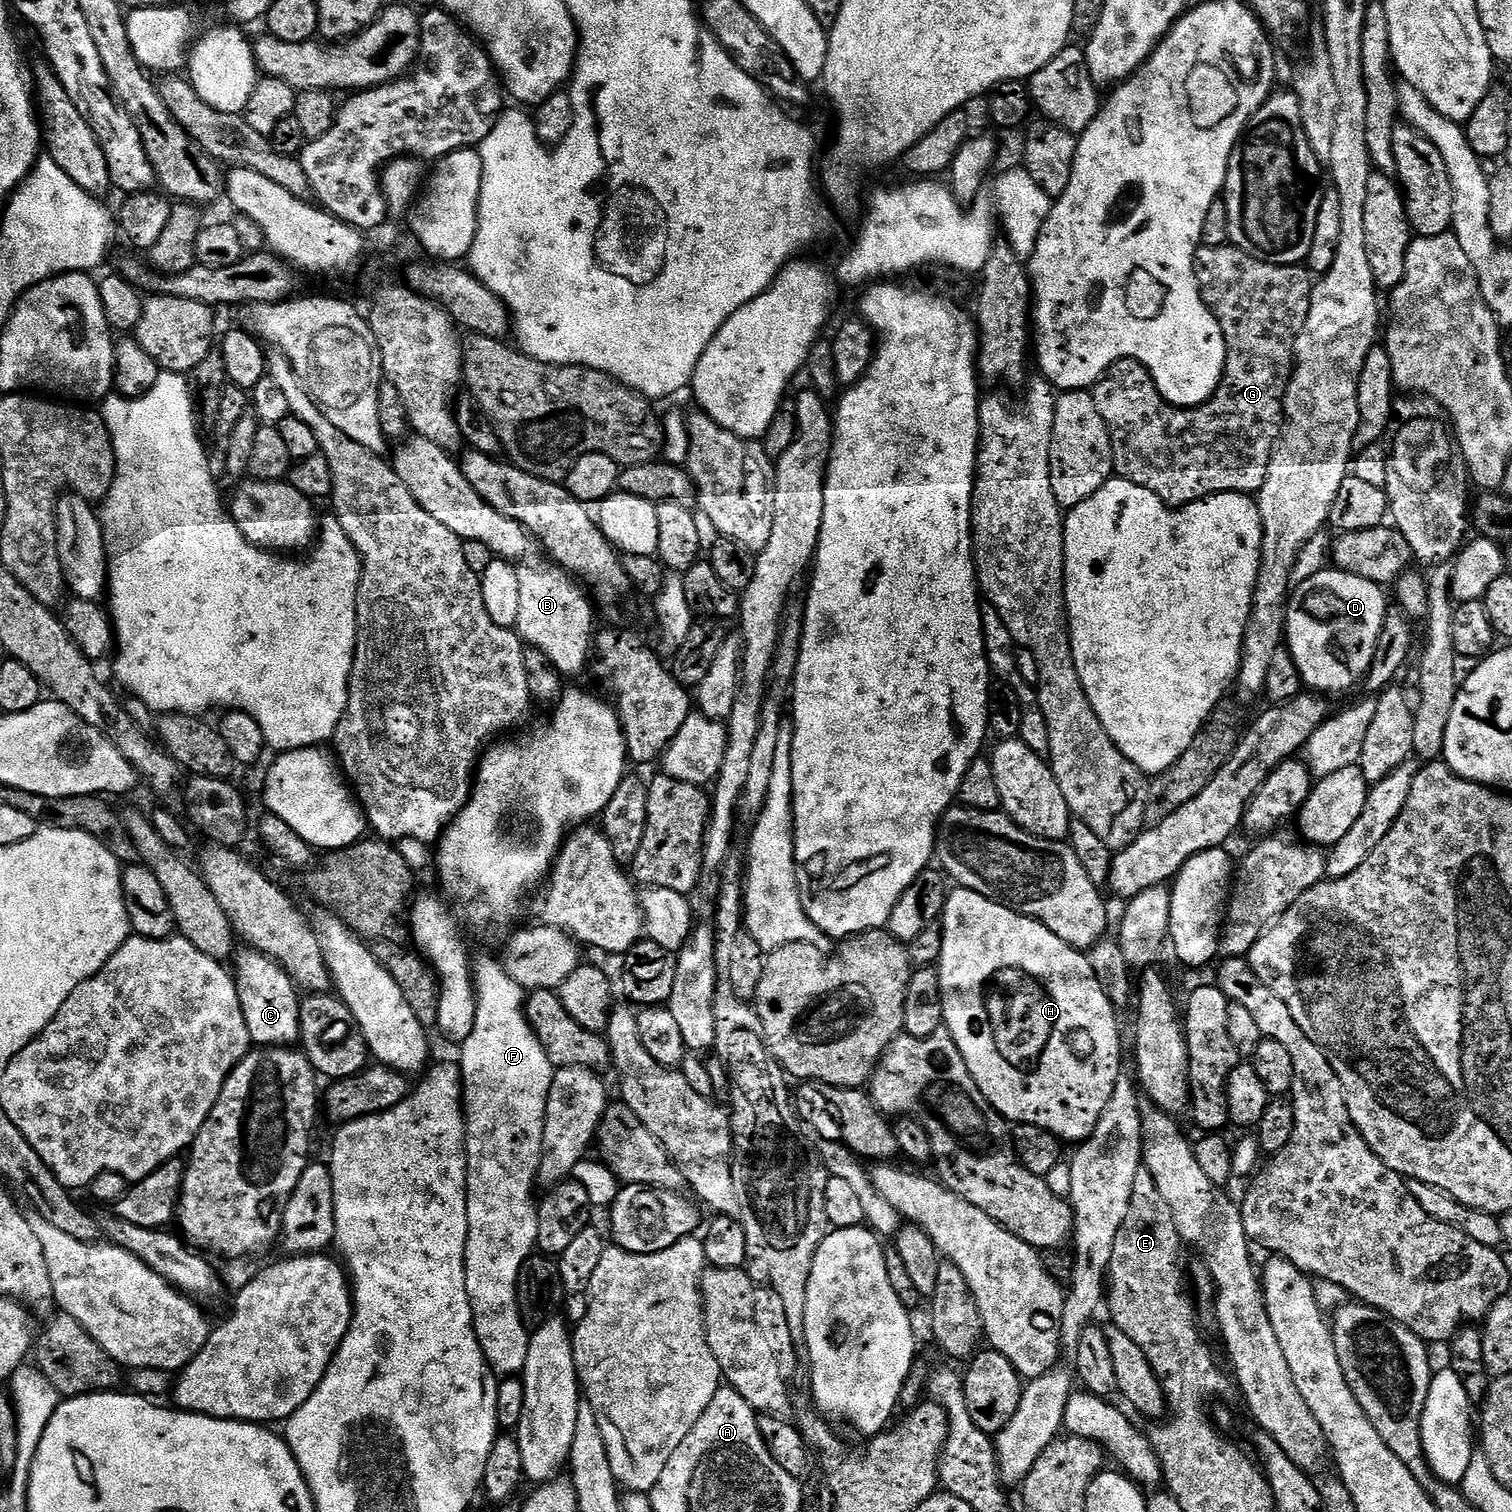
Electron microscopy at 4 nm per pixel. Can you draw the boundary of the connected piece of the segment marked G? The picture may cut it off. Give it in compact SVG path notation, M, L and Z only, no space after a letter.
M1235 246L1223 248L1205 248L1196 250L1196 281L1200 287L1202 298L1206 306L1216 315L1222 326L1222 334L1226 338L1226 362L1224 363L1224 376L1217 386L1215 394L1196 408L1176 408L1173 404L1167 404L1160 397L1160 391L1156 389L1156 383L1152 375L1144 369L1136 360L1120 360L1117 364L1111 364L1107 372L1101 376L1100 381L1091 389L1094 402L1098 406L1098 414L1102 416L1108 427L1108 433L1112 439L1112 463L1114 472L1121 480L1129 480L1162 498L1162 502L1173 509L1183 508L1185 504L1193 504L1195 500L1204 500L1219 492L1242 492L1245 494L1259 493L1260 487L1266 482L1266 474L1270 466L1272 452L1276 449L1276 441L1280 439L1280 430L1284 422L1284 395L1288 389L1288 382L1292 379L1294 357L1296 354L1296 339L1304 325L1306 314L1310 310L1310 294L1312 293L1313 277L1304 266L1294 264L1267 264L1265 260L1254 258Z

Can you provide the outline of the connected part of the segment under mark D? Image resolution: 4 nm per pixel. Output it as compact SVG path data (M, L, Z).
M1339 570L1319 572L1314 574L1314 578L1295 585L1288 601L1288 613L1284 623L1286 647L1303 683L1313 693L1348 692L1359 680L1361 683L1367 677L1390 607L1390 600L1384 597L1384 592L1381 585Z

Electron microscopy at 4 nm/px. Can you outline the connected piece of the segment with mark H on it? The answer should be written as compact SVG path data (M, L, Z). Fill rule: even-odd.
M953 887L948 894L942 917L942 954L938 971L940 973L940 989L942 990L942 1010L944 1011L944 1027L954 1038L974 1082L980 1092L991 1102L992 1107L1013 1125L1033 1124L1050 1130L1061 1141L1076 1140L1083 1142L1096 1131L1100 1119L1104 1116L1106 1106L1112 1101L1114 1086L1122 1074L1120 1068L1120 1024L1116 1021L1118 1010L1099 985L1094 970L1091 969L1089 957L1079 948L1071 948L1058 934L1054 934L1042 922L1031 920L1021 912L1010 910L1006 905L992 900L989 896L978 894L969 888Z

